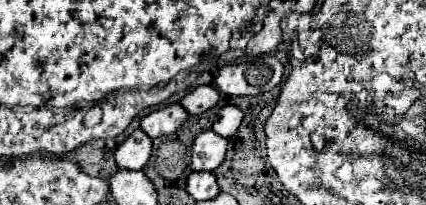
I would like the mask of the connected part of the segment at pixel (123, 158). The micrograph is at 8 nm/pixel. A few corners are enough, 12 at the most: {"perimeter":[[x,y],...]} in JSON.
{"perimeter":[[133,130],[115,150],[119,168],[141,170],[151,138]]}

